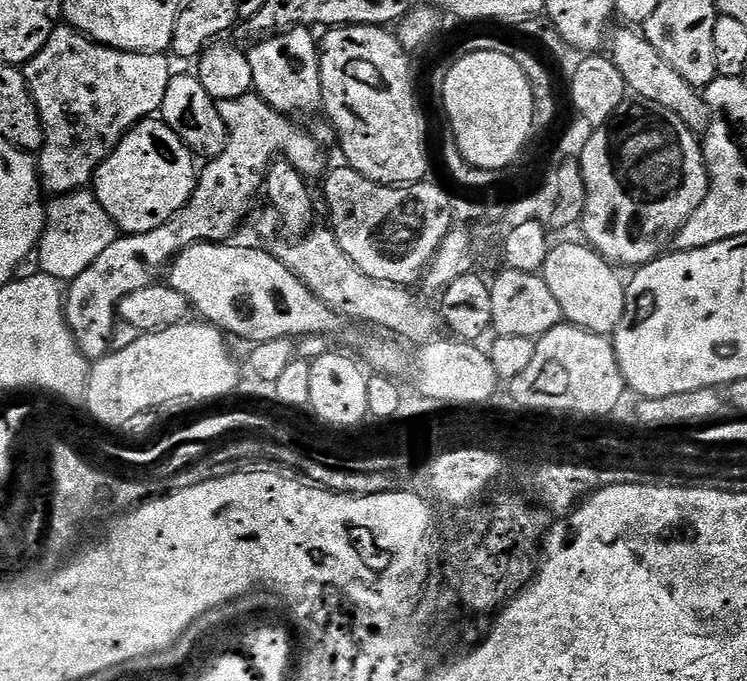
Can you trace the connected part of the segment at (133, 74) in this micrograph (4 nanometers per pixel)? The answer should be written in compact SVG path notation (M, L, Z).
M58 26L53 30L48 45L22 68L28 88L38 106L44 131L44 145L38 153L38 167L40 187L49 197L87 189L95 181L102 162L124 137L125 132L129 132L138 122L159 113L162 98L166 98L166 86L170 86L174 75L171 62L173 63L164 54L111 48L83 36L77 28L71 26Z

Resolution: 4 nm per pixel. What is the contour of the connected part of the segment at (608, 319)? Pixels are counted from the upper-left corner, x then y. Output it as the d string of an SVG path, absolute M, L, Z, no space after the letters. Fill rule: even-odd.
M584 242L579 243L549 247L542 269L544 281L546 286L550 286L550 294L554 294L554 302L558 302L561 317L567 323L576 324L599 336L611 337L624 317L625 281L620 281L621 273L595 248Z

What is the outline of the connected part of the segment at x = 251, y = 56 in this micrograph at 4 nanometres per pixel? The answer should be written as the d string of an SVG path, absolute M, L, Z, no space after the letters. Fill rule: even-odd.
M308 26L292 28L289 32L282 32L253 43L247 49L250 70L254 73L252 83L255 95L261 96L266 103L289 118L296 118L299 112L312 112L321 107L322 86L320 85L320 49L317 37L312 37L313 29Z

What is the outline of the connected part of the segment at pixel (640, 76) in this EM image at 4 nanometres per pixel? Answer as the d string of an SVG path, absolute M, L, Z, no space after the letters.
M620 26L611 37L610 48L611 44L610 59L614 66L618 66L618 74L622 74L629 93L658 106L666 106L666 110L678 114L678 118L682 118L682 122L686 122L686 126L694 133L702 134L708 129L708 107L703 95L693 84L686 82L686 78L682 78L682 74L678 74L678 70L674 70L674 66L670 66L670 62L666 62L658 50L654 50L654 46L650 46L643 31L632 26Z

